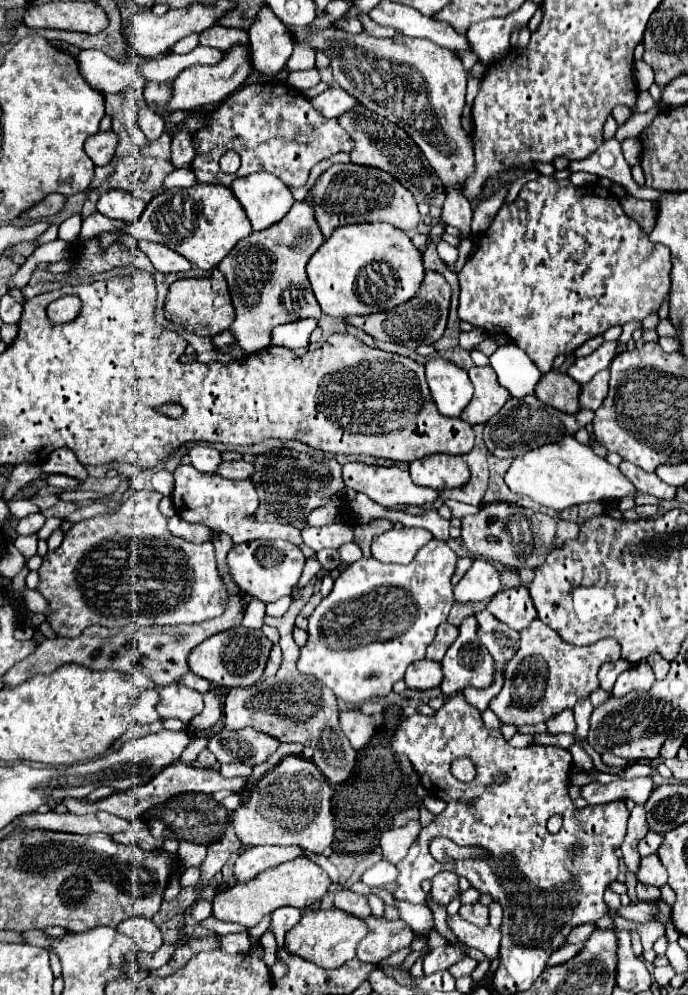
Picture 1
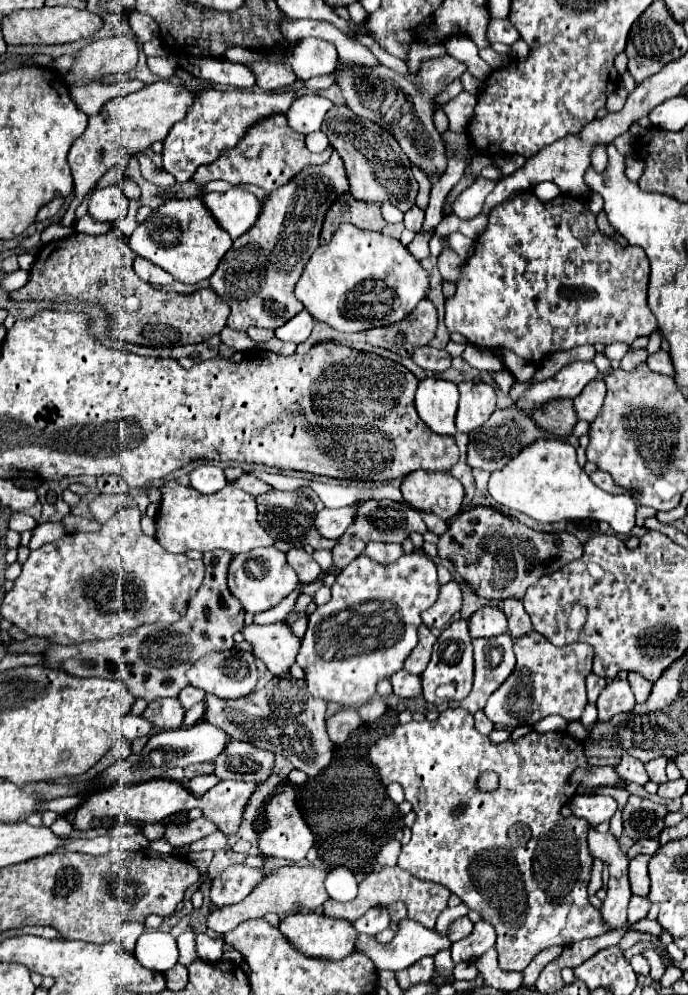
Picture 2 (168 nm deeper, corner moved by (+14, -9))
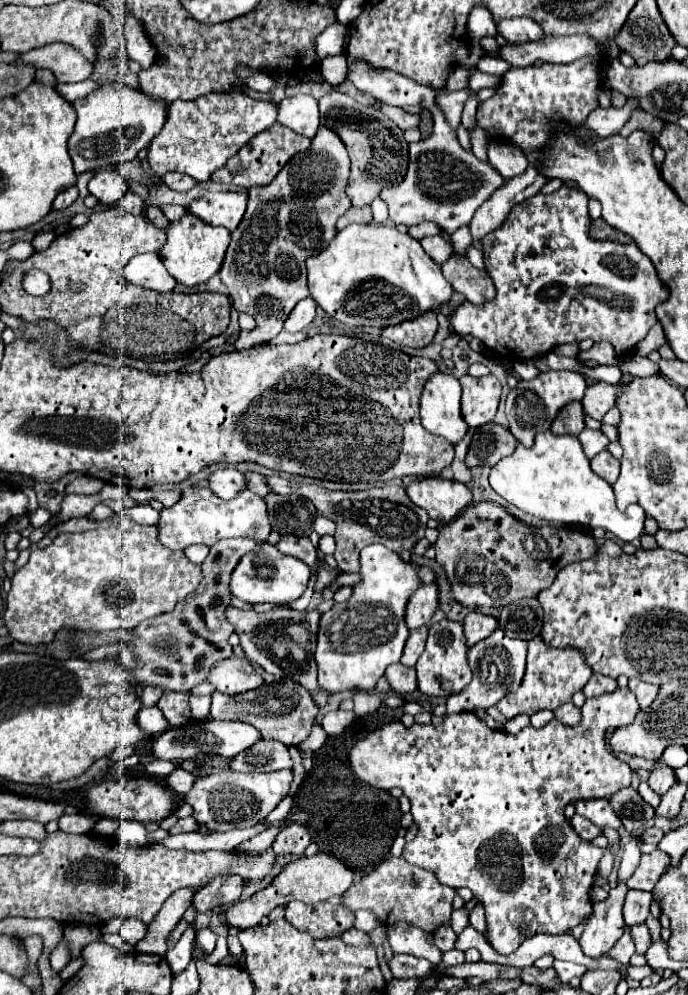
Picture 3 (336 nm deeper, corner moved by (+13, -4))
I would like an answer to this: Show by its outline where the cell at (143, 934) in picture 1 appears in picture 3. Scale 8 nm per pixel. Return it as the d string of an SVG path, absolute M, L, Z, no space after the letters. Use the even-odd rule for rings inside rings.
M126 918L120 934L122 934L122 938L124 938L126 942L138 944L138 942L146 936L146 930L148 930L148 928L146 928L146 924L144 924L142 920L138 920L138 918Z

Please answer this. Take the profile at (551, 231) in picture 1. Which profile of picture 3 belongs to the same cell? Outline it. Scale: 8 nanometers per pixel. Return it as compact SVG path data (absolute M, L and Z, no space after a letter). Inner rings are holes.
M562 186L548 196L536 194L534 198L514 206L500 230L482 238L484 266L496 286L496 298L482 306L474 306L468 300L462 302L448 316L450 326L458 334L472 334L484 346L510 362L532 360L552 352L560 344L582 342L586 338L592 338L594 342L610 342L618 356L630 354L658 322L654 308L668 298L668 290L658 280L652 260L642 254L636 244L592 240L588 236L588 228L588 196L582 194L582 190Z

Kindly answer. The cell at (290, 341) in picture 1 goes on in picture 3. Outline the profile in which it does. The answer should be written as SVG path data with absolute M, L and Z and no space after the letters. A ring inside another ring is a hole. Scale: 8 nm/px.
M308 296L302 302L298 302L298 306L290 312L290 316L284 322L284 330L290 334L302 332L312 324L312 320L314 320L314 300Z

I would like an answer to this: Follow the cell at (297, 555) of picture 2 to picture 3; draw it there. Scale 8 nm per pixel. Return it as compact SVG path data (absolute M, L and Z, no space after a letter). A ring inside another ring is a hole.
M282 536L282 540L278 542L276 546L282 554L288 554L288 556L294 556L302 562L306 562L308 566L314 566L316 560L318 560L318 552L316 552L316 546L310 542L310 538L302 536Z

